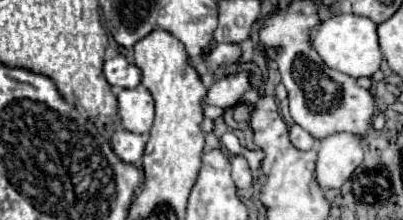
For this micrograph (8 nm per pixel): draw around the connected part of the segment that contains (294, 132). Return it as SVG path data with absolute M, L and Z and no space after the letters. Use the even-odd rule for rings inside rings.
M297 124L291 126L289 136L291 136L293 146L299 148L299 150L311 150L311 148L315 148L315 138L307 130L303 130L301 126L297 126Z

